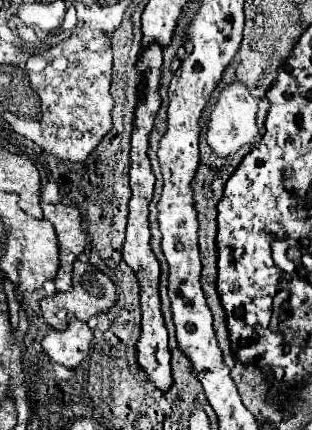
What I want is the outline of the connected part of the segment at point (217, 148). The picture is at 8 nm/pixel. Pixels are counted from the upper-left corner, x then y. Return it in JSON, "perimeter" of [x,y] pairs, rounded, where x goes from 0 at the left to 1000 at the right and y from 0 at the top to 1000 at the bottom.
{"perimeter":[[[744,191],[718,209],[705,209],[705,223],[667,270],[660,321],[667,321],[667,335],[679,340],[679,349],[699,363],[724,367],[724,363],[750,358],[756,349],[769,349],[782,335],[814,335],[814,326],[827,316],[821,260],[827,260],[827,237],[801,223],[795,205],[776,191]]]}

